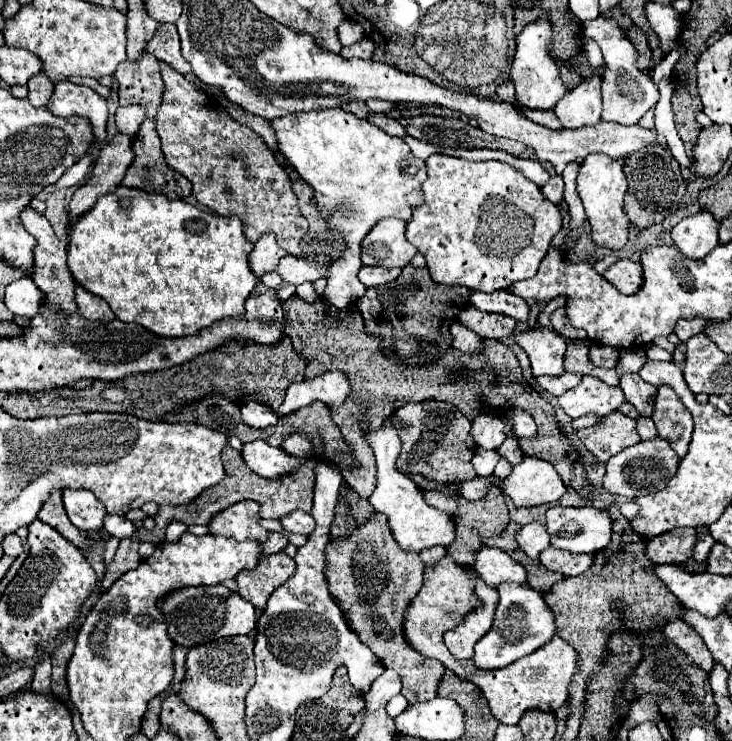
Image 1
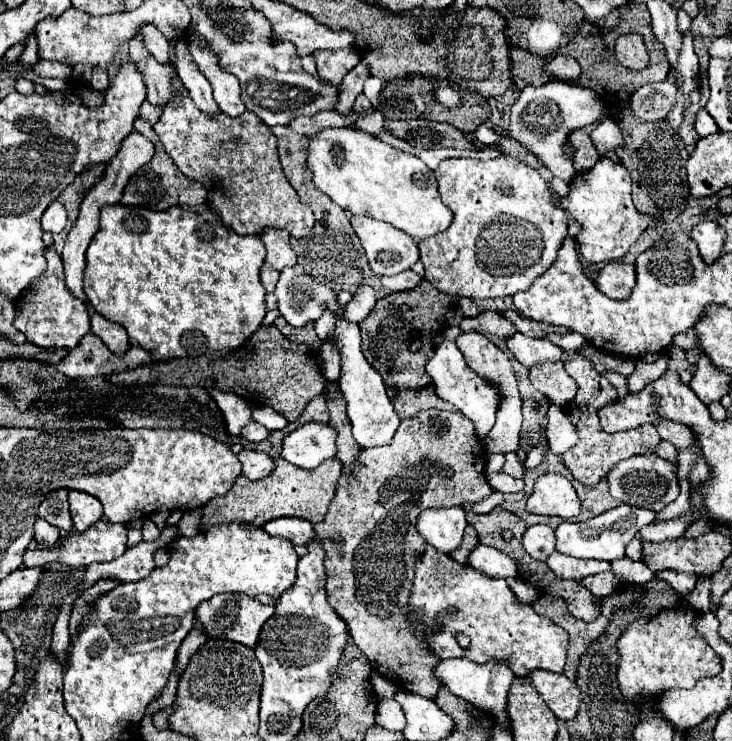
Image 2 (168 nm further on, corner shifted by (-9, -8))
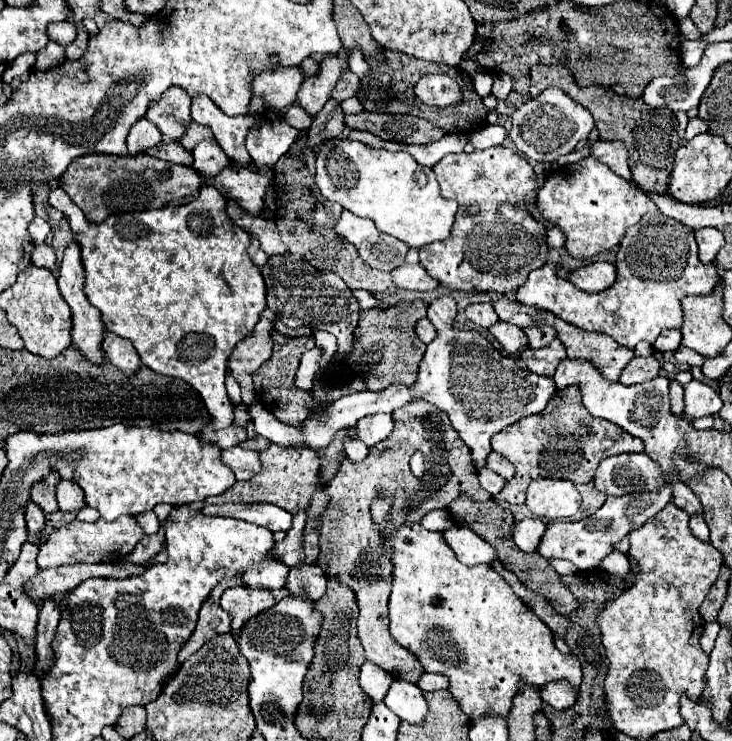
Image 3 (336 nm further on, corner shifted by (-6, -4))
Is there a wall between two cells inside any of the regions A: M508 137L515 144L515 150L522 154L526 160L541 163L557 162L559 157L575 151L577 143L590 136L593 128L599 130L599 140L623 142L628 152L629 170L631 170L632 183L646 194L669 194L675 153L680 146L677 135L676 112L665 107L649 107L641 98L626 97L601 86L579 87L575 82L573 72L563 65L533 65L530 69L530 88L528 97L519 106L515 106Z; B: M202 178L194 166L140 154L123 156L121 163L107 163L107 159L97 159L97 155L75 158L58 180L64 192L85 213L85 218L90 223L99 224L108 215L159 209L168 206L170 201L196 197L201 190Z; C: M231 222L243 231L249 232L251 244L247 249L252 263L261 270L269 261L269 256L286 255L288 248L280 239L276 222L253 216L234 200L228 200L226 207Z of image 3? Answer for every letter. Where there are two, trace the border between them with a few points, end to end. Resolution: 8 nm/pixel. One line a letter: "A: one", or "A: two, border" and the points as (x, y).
A: two, border (528, 97), (539, 94), (548, 86), (558, 86), (586, 108), (595, 126)
B: one
C: two, border (251, 236), (258, 241), (259, 247), (268, 256)

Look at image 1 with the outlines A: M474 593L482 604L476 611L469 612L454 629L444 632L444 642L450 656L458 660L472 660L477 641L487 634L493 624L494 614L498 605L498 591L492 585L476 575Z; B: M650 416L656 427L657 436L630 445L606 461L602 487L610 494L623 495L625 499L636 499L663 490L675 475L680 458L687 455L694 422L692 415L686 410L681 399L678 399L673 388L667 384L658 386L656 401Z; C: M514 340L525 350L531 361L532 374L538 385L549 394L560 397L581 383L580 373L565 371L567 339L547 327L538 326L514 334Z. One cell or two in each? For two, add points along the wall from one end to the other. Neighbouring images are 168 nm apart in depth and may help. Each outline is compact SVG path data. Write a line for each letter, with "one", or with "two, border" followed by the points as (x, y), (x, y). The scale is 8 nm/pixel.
A: one
B: two, border (657, 435), (664, 438), (680, 457)
C: two, border (565, 372), (556, 376), (540, 375), (536, 377)

